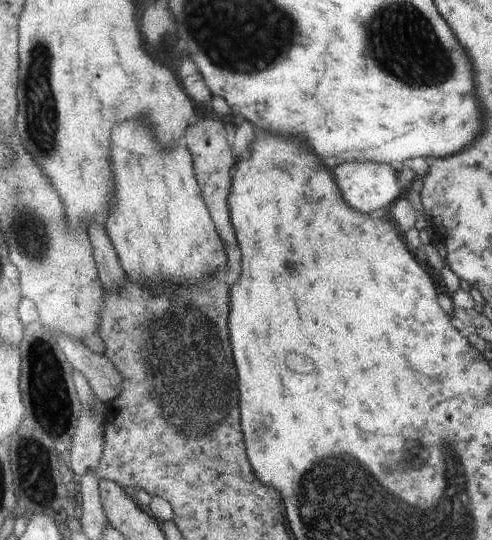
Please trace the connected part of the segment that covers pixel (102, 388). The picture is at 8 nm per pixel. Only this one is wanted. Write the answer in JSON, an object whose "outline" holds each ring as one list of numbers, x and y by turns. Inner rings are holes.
{"outline":[[52,334,59,340,74,368,85,376,100,401,110,404,122,394,121,372,105,354,95,353,88,345,73,337]]}

